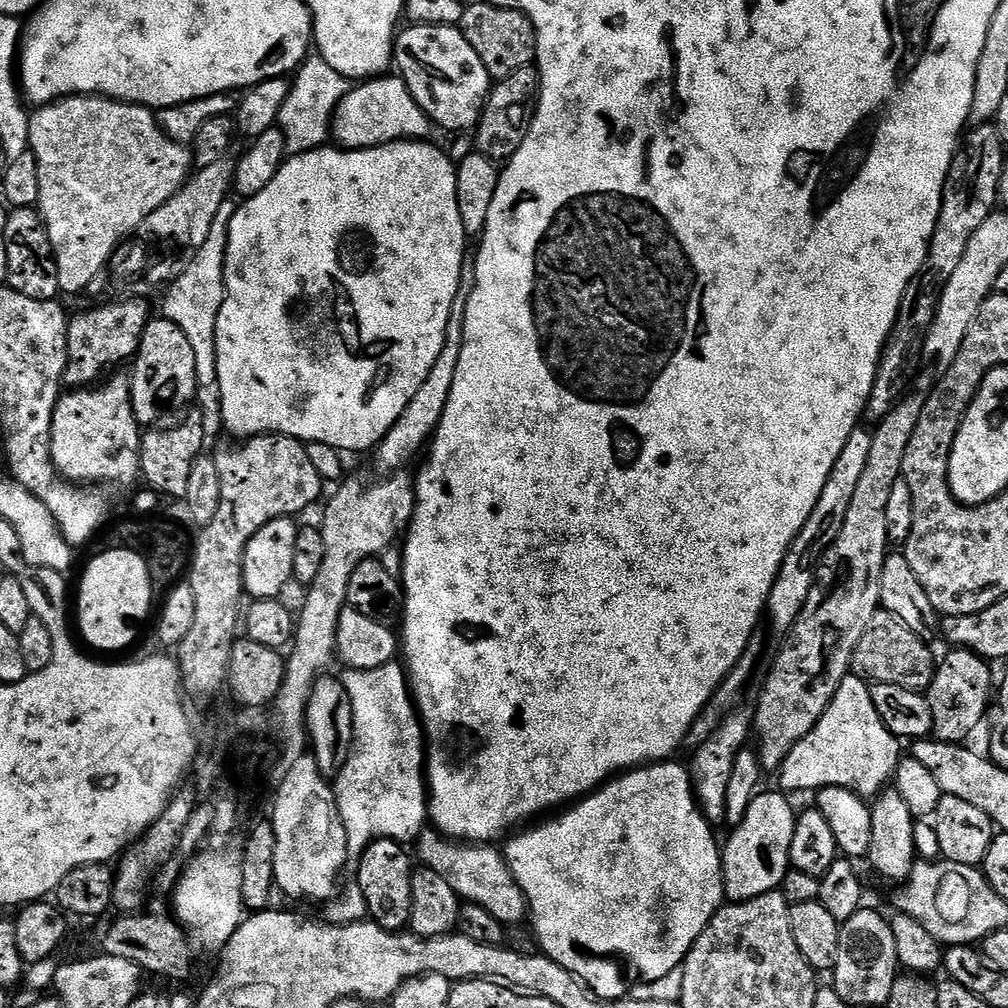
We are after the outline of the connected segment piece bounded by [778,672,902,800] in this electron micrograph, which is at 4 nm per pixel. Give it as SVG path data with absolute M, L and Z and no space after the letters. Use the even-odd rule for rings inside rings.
M851 672L842 680L830 706L820 716L814 730L806 738L800 739L787 755L786 762L778 773L780 779L778 786L781 791L793 794L792 792L806 790L817 792L823 788L846 788L857 796L872 800L893 781L896 766L902 759L901 741L899 737L886 730L885 723L879 717L878 710L875 709L873 699L870 697L870 688L871 685L867 681Z

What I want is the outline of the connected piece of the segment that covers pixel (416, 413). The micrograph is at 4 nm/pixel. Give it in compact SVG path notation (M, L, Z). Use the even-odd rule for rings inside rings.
M466 266L462 270L460 279L460 293L454 302L454 310L450 314L450 322L446 326L446 342L442 346L442 354L438 354L438 362L434 362L434 370L430 370L430 378L422 382L418 394L414 394L410 406L394 422L394 426L386 434L386 438L375 449L376 464L381 468L381 473L391 474L401 471L420 451L425 451L426 445L436 434L436 427L440 425L442 414L446 410L446 402L450 402L450 390L454 386L454 373L458 370L458 358L462 354L462 342L464 341L464 319L466 318L466 306L472 293L472 287L476 281L476 269Z

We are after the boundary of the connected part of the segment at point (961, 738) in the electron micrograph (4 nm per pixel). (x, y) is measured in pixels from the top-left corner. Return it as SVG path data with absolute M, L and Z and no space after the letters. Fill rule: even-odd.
M952 648L945 660L941 659L936 666L932 684L926 693L930 714L932 715L932 736L947 744L964 744L967 736L979 726L988 712L988 703L994 700L994 680L992 684L993 665L965 648Z

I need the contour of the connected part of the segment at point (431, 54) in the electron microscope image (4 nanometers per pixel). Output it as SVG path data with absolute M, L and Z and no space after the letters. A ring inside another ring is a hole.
M412 24L397 35L394 68L406 82L414 102L431 118L437 129L468 132L480 123L480 116L492 93L494 81L482 58L466 42L459 27L450 24Z

